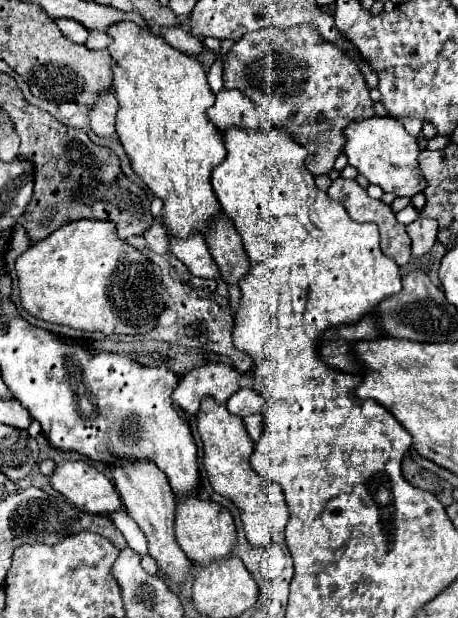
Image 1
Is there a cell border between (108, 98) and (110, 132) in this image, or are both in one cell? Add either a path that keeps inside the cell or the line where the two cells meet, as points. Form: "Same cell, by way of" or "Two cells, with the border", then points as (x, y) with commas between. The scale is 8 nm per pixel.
Same cell, by way of (100, 116)

